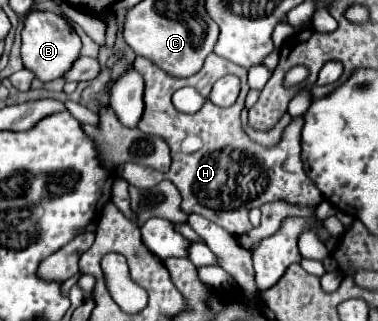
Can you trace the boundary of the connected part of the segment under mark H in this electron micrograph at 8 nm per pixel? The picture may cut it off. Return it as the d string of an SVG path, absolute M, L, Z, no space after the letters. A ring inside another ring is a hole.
M211 53L203 69L189 79L173 79L171 75L165 75L165 71L157 69L155 63L141 57L135 59L133 67L141 73L145 81L145 113L141 117L143 121L139 123L139 129L143 133L151 133L167 141L167 145L171 147L173 163L169 173L160 173L144 165L140 166L139 163L124 163L116 169L116 173L129 185L149 191L161 181L171 179L181 191L181 209L185 213L199 213L211 219L213 223L221 225L231 235L251 231L253 225L251 221L247 221L249 209L261 207L267 201L287 199L295 203L299 197L301 205L319 205L323 201L321 191L307 177L301 163L301 117L291 121L291 125L285 129L281 143L271 149L253 143L243 133L239 121L239 107L243 107L245 95L249 91L245 69L229 63L227 59L215 53ZM225 75L237 75L241 79L241 93L231 107L217 107L209 101L209 93L215 81ZM185 85L195 87L205 97L203 107L193 115L179 113L171 103L171 95Z

